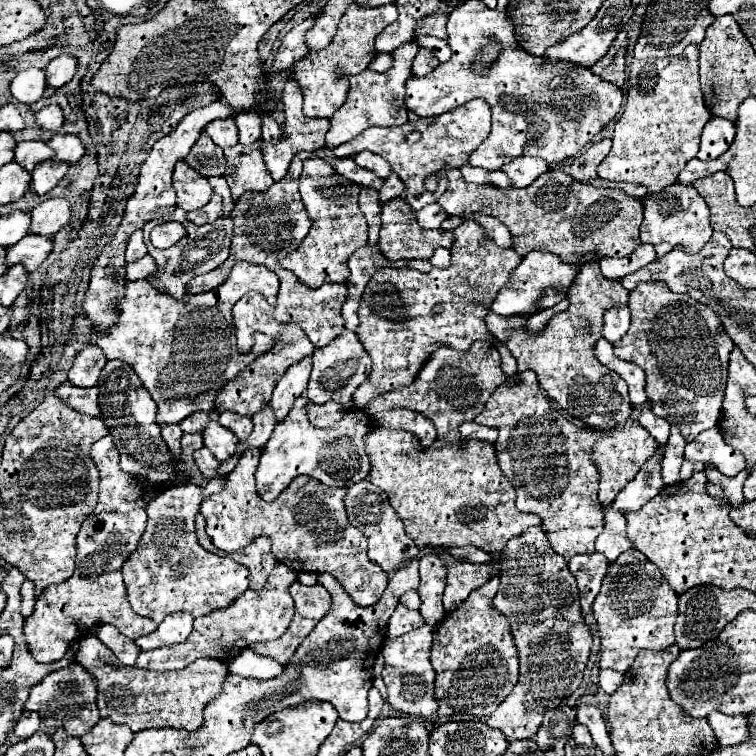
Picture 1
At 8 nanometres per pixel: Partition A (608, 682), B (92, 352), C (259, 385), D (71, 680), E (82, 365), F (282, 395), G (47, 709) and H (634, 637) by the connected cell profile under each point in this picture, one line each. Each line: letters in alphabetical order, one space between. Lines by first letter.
A
B E
C
D G
F
H

